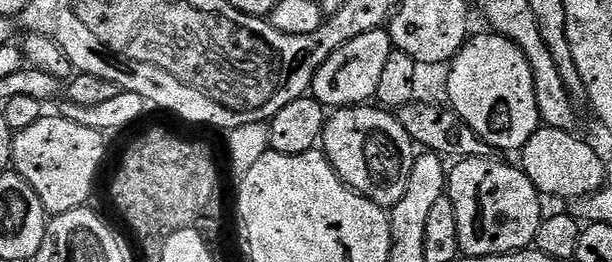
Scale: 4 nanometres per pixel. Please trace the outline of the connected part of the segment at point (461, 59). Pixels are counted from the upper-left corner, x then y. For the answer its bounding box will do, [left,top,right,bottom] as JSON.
[445,35,542,153]

